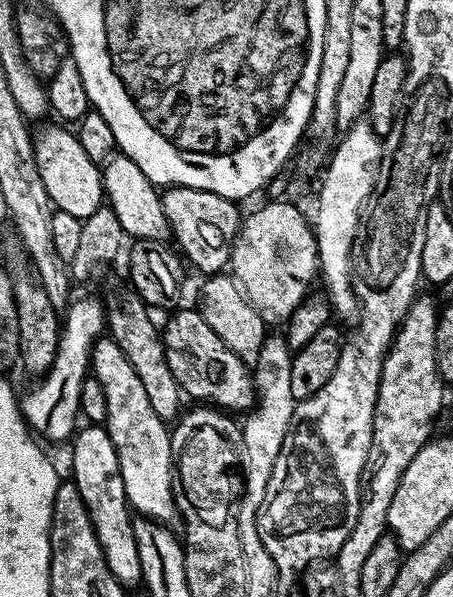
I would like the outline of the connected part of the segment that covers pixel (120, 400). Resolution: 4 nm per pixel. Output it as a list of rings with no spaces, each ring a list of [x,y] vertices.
[[[98,339],[93,342],[91,373],[103,387],[107,399],[107,428],[115,443],[115,451],[119,455],[119,467],[123,475],[123,487],[129,500],[130,510],[134,514],[142,513],[145,519],[165,519],[161,517],[178,516],[174,501],[175,482],[175,444],[169,438],[166,422],[151,407],[151,399],[139,383],[139,375],[125,357],[125,353],[112,339]]]

